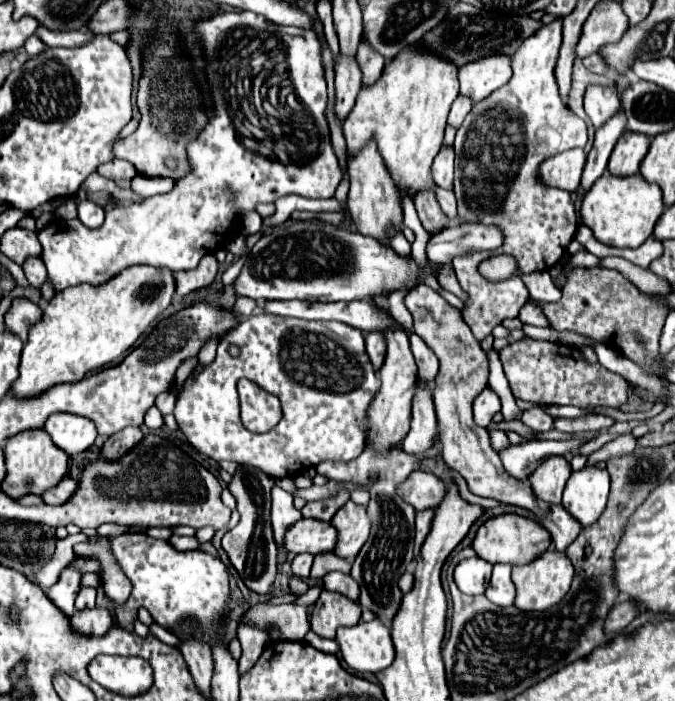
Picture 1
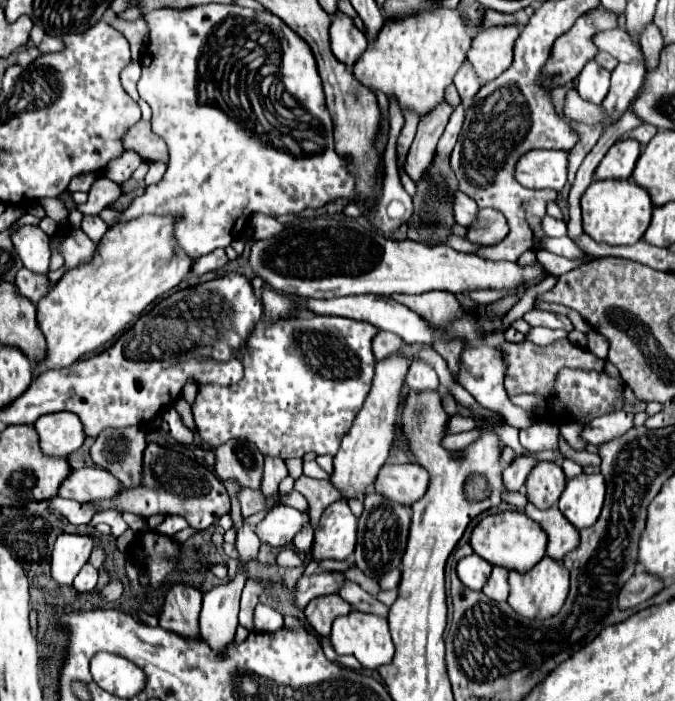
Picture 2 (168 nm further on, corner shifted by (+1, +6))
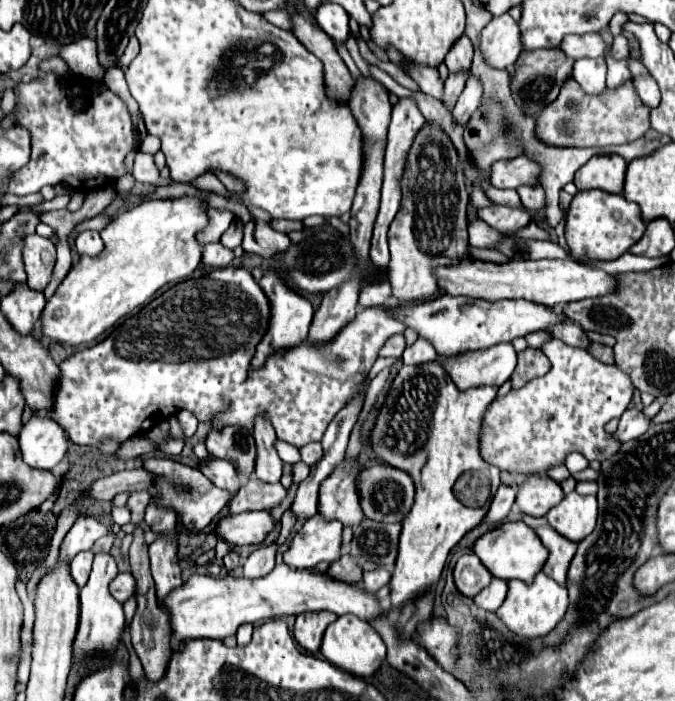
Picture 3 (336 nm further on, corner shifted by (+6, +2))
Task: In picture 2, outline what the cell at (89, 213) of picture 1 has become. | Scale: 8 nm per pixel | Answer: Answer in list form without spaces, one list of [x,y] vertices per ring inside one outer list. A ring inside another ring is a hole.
[[[85,215],[83,221],[81,221],[81,229],[83,229],[93,241],[101,241],[109,227],[107,227],[107,223],[105,223],[99,215]]]

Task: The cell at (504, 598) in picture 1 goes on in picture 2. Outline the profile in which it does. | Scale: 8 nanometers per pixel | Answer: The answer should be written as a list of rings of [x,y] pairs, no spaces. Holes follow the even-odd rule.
[[[493,567],[493,573],[489,581],[483,587],[483,593],[493,601],[507,601],[509,585],[507,585],[507,569],[505,567]]]

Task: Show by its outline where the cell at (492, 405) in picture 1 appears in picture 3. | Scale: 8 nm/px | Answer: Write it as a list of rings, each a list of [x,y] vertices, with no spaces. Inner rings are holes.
[[[500,343],[484,351],[468,351],[454,357],[440,357],[440,363],[460,389],[480,385],[502,385],[516,367],[512,343]]]

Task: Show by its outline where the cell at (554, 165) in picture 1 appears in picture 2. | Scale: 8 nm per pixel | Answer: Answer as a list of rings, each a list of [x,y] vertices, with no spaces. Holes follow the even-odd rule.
[[[529,151],[517,161],[515,179],[529,189],[561,191],[567,183],[567,151]]]

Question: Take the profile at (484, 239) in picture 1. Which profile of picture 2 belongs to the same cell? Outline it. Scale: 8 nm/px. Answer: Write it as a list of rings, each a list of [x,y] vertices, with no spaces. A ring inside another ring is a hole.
[[[479,209],[477,219],[471,227],[467,227],[465,239],[471,243],[479,243],[483,247],[497,245],[509,233],[507,219],[495,209]]]

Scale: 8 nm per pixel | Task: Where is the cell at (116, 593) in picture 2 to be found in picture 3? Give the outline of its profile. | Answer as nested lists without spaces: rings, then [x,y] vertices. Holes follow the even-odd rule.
[[[124,571],[124,573],[118,573],[116,579],[110,583],[110,593],[120,601],[124,603],[126,599],[130,599],[136,591],[136,581],[132,577],[130,571]]]

